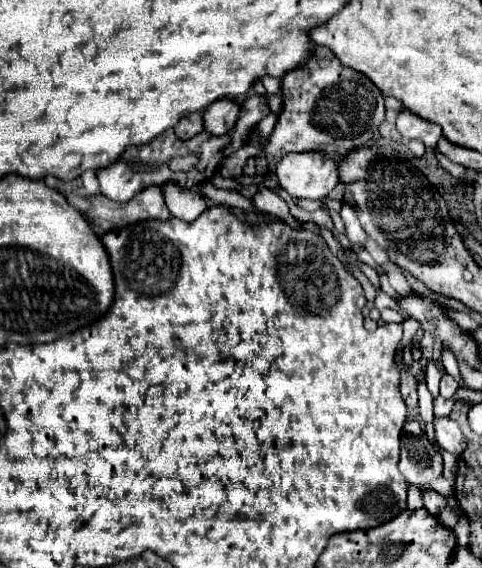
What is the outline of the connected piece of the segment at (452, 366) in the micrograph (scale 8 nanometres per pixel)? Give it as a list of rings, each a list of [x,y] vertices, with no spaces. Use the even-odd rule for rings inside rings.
[[[445,349],[442,353],[442,361],[443,365],[445,367],[446,373],[454,377],[454,379],[459,383],[460,387],[463,387],[463,380],[460,375],[459,367],[458,367],[458,362],[448,349]]]

